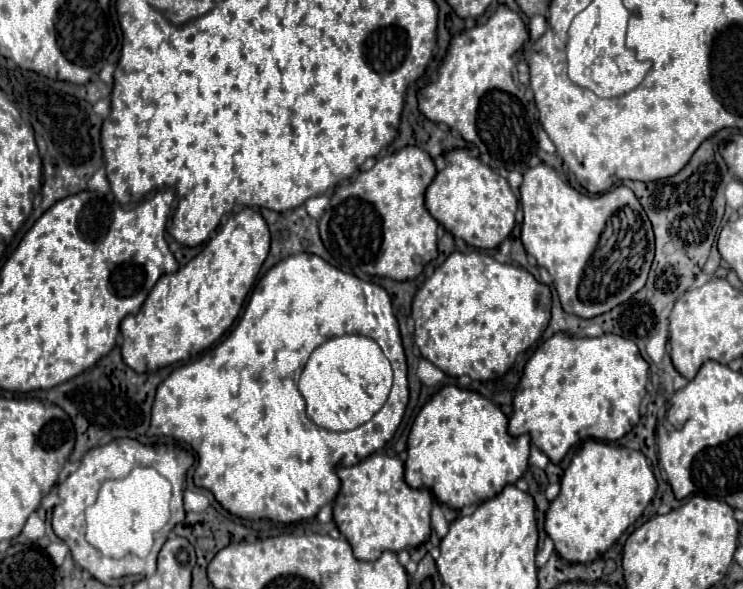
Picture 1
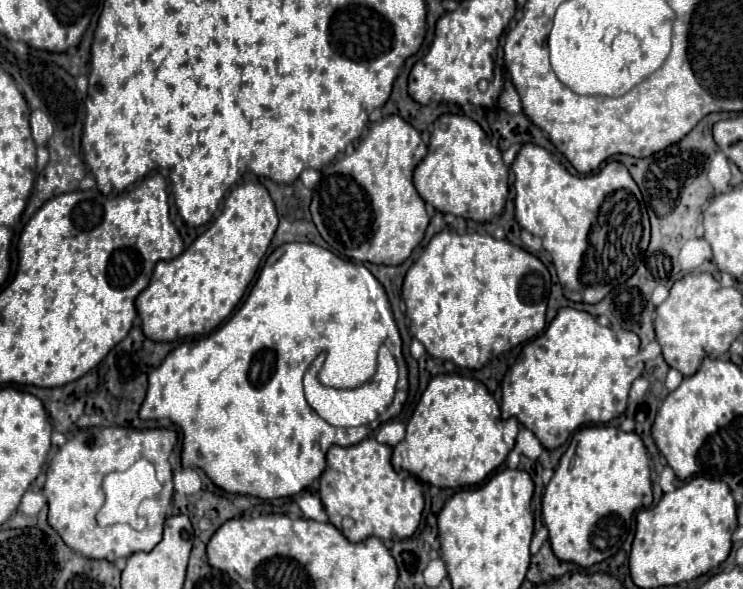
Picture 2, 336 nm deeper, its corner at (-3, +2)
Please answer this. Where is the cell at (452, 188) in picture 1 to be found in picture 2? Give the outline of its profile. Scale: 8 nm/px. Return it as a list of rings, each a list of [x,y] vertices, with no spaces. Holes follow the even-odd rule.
[[[442,114],[434,122],[434,130],[430,136],[428,154],[414,170],[414,186],[424,202],[432,204],[440,212],[450,212],[454,216],[464,216],[476,222],[490,222],[504,210],[508,196],[508,166],[502,162],[502,154],[496,146],[492,146],[486,132],[468,116],[462,114]]]

